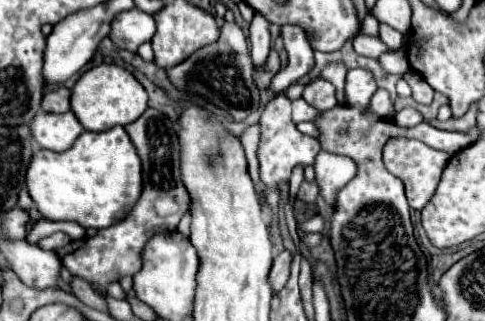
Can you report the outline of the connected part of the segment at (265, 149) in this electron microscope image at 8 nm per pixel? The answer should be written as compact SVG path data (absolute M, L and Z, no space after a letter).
M278 95L276 99L270 101L259 120L260 143L258 143L258 161L260 161L260 179L268 187L278 187L278 183L288 183L290 171L296 165L312 165L318 151L320 143L314 137L302 135L296 125L292 123L291 101L286 95Z

